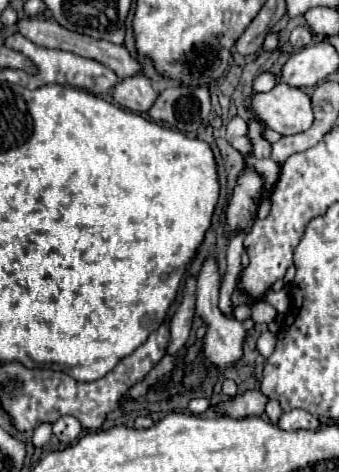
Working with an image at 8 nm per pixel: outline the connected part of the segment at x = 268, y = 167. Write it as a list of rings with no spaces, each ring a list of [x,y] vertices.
[[[247,157],[247,163],[253,165],[263,175],[263,193],[267,189],[273,189],[275,187],[275,183],[279,179],[279,165],[273,159],[261,159],[261,161],[257,161],[257,159]]]

